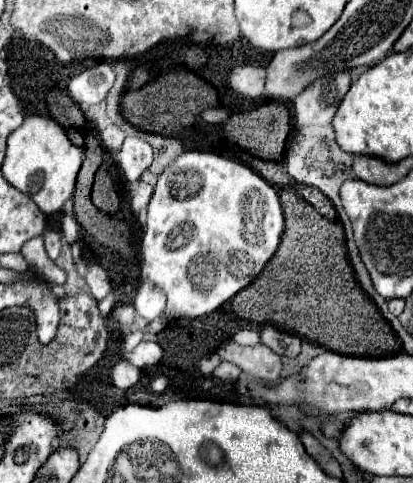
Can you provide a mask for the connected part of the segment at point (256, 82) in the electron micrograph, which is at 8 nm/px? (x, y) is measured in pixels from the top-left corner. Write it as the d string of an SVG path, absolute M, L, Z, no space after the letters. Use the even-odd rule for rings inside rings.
M241 65L231 69L229 77L229 87L237 91L239 95L247 99L257 99L263 93L265 85L265 69L263 67L251 67L251 65Z

